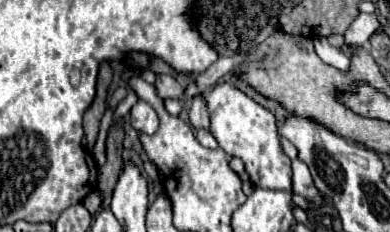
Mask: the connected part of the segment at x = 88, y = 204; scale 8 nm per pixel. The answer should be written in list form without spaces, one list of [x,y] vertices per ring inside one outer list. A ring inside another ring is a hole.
[[[95,190],[87,195],[82,203],[89,213],[91,213],[92,216],[95,216],[96,212],[101,208],[102,199],[99,192]]]

